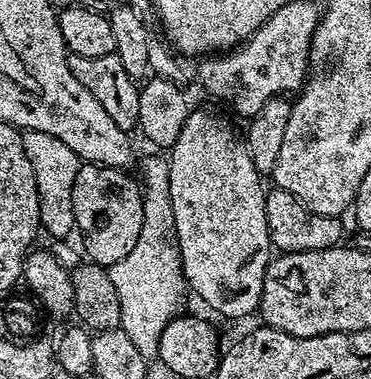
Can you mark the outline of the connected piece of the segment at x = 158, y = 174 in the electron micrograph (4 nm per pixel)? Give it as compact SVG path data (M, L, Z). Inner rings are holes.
M163 155L146 157L142 162L142 178L144 224L140 228L140 240L136 240L132 252L128 252L124 260L112 264L108 269L112 284L116 284L116 296L120 296L121 330L146 359L154 360L158 357L164 328L168 328L172 319L183 313L182 305L188 299L188 287L174 236L168 160Z

